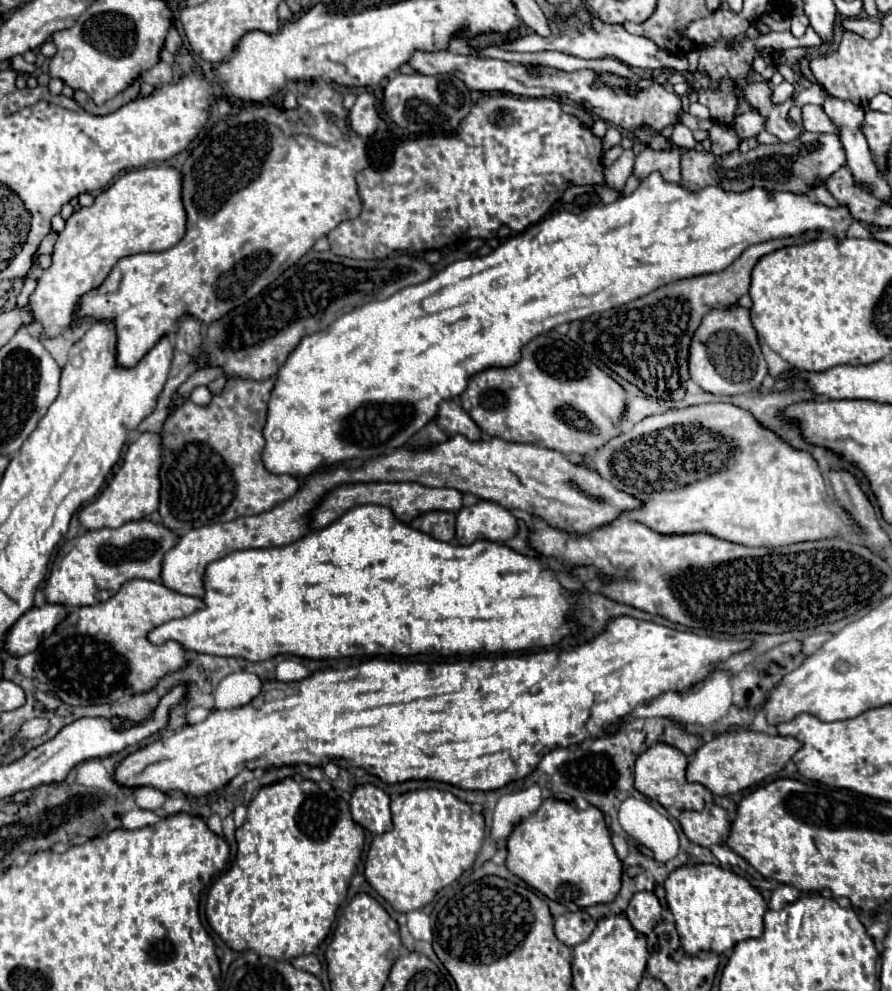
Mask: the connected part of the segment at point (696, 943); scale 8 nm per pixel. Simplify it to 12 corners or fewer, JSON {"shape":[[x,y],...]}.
{"shape":[[714,864],[664,888],[682,948],[722,954],[762,936],[766,902]]}

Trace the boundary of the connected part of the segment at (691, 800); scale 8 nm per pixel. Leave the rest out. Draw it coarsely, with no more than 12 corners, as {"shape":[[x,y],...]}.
{"shape":[[658,742],[638,756],[634,786],[664,808],[702,810],[688,758]]}

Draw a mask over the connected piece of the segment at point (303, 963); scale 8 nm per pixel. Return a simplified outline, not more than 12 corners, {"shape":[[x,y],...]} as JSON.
{"shape":[[314,954],[292,960],[296,968],[320,974],[320,960]]}

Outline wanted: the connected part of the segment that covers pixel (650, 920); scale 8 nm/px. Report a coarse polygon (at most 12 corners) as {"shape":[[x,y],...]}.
{"shape":[[654,892],[634,894],[628,920],[642,934],[662,922]]}

